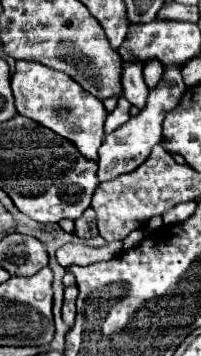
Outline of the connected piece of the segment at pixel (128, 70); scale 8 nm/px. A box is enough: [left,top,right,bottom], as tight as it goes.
[121,61,149,109]

